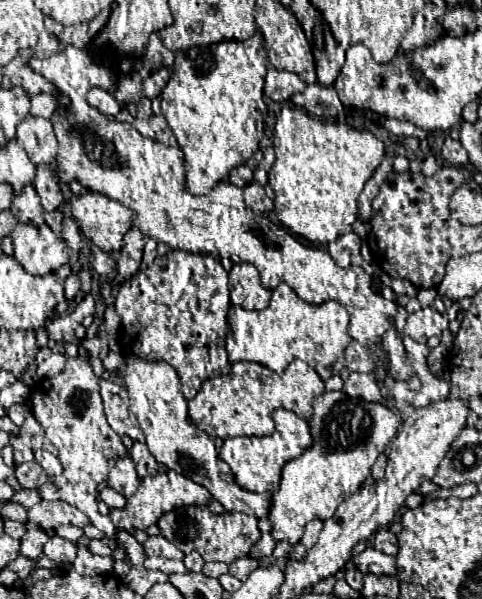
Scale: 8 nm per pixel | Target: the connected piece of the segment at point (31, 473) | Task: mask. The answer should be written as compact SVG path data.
M28 462L28 464L16 464L16 478L22 484L22 488L38 488L38 478L40 478L40 468L36 462Z

